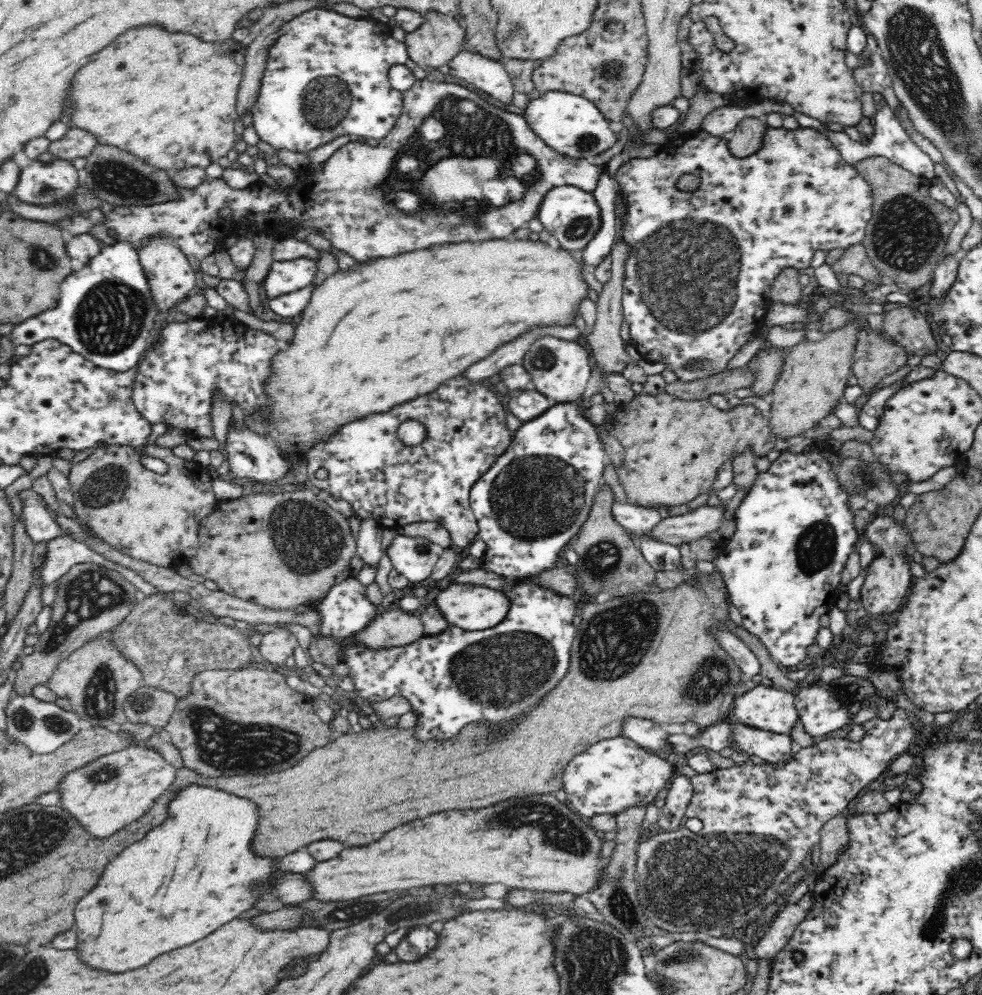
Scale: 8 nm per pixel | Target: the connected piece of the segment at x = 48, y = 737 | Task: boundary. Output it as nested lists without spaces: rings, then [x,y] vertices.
[[[14,694],[7,700],[6,707],[6,722],[8,725],[5,735],[12,741],[26,745],[32,752],[38,754],[46,754],[54,752],[62,743],[69,741],[74,735],[80,732],[80,718],[75,711],[62,709],[54,702],[45,702],[35,698],[33,695],[16,695]]]

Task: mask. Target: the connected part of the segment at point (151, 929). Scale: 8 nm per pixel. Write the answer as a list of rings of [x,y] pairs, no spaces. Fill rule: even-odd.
[[[196,783],[186,785],[177,792],[177,795],[168,803],[167,819],[159,824],[156,828],[150,829],[139,841],[130,844],[126,850],[122,850],[106,868],[104,874],[100,876],[98,884],[94,886],[94,890],[90,890],[76,908],[76,934],[78,934],[78,950],[84,962],[88,962],[94,968],[102,968],[102,970],[110,970],[110,972],[126,972],[128,968],[138,968],[148,964],[154,956],[170,952],[174,948],[182,948],[186,944],[192,944],[204,936],[208,936],[210,932],[214,932],[216,928],[221,928],[223,924],[229,923],[231,920],[238,919],[238,916],[246,910],[250,910],[256,900],[258,900],[258,888],[260,884],[266,882],[266,878],[270,874],[274,874],[274,858],[260,858],[252,852],[252,840],[254,840],[254,832],[258,828],[258,808],[254,802],[244,800],[240,796],[222,792],[222,790],[214,790],[206,786],[198,786]]]

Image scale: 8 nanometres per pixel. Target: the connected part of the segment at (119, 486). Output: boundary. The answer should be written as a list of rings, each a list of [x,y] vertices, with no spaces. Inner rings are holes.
[[[153,441],[144,449],[119,444],[98,447],[85,460],[73,464],[68,478],[76,519],[82,520],[114,550],[169,569],[188,564],[189,558],[197,553],[201,523],[215,510],[208,468],[177,458],[171,448],[160,448]],[[142,453],[162,460],[168,466],[166,474],[144,468],[140,461]]]

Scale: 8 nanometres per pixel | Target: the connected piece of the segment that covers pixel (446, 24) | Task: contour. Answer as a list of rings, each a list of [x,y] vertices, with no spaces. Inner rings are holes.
[[[426,12],[423,17],[425,21],[417,30],[406,34],[410,59],[422,68],[448,64],[466,42],[463,21],[442,12]]]

